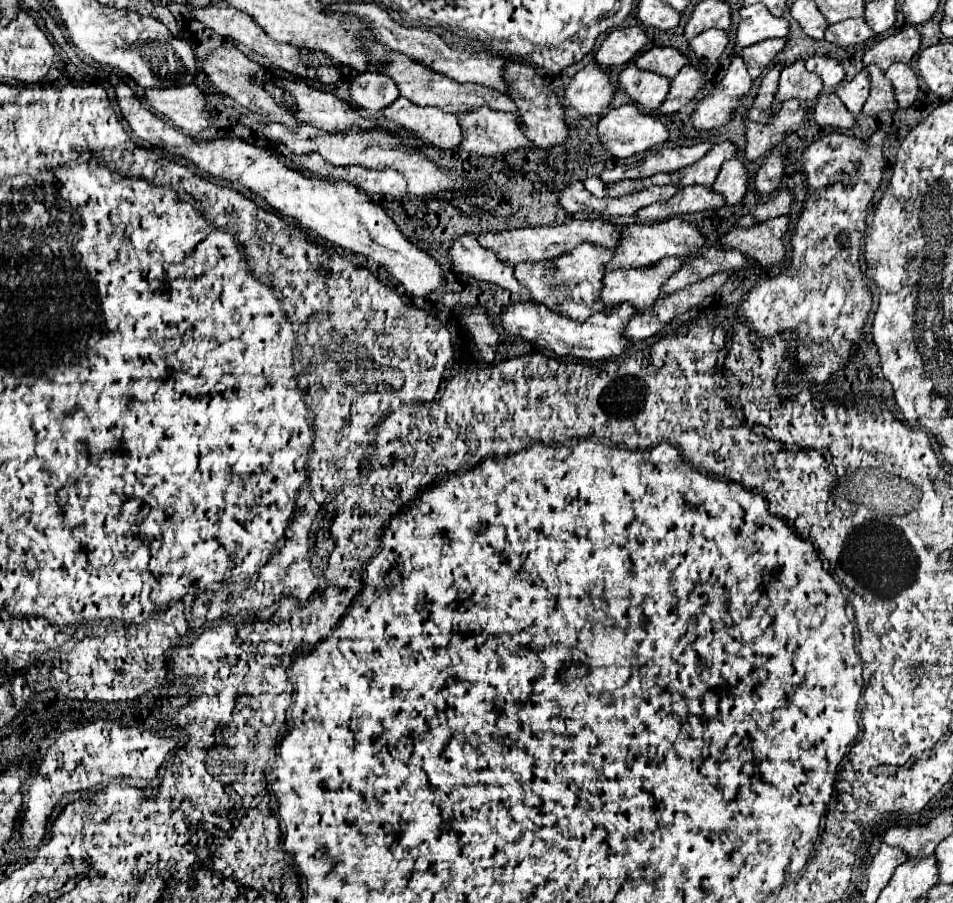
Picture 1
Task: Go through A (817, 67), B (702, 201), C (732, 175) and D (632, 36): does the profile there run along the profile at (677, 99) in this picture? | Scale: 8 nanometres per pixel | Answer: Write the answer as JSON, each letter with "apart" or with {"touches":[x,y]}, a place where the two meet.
{"A":"apart","B":"apart","C":"apart","D":"apart"}

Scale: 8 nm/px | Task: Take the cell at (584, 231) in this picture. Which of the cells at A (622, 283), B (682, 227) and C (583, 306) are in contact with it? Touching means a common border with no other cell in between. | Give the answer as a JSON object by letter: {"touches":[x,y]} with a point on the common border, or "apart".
{"A":"apart","B":{"touches":[616,237]},"C":{"touches":[564,253]}}

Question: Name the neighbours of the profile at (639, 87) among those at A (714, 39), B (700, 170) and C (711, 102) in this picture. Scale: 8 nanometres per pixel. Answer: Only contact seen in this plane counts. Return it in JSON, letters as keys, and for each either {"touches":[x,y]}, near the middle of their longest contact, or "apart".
{"A":"apart","B":"apart","C":"apart"}

